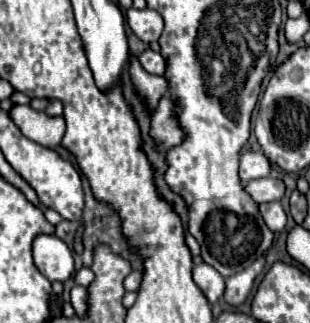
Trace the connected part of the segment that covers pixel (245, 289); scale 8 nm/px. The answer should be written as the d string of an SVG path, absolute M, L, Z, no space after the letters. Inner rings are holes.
M258 258L258 260L256 260L252 266L248 266L246 270L242 270L242 272L226 278L224 300L226 300L230 306L240 306L240 304L248 298L248 294L250 294L250 290L252 290L252 286L254 286L254 278L256 278L256 274L262 272L264 264L266 264L266 260L264 260L264 258Z

